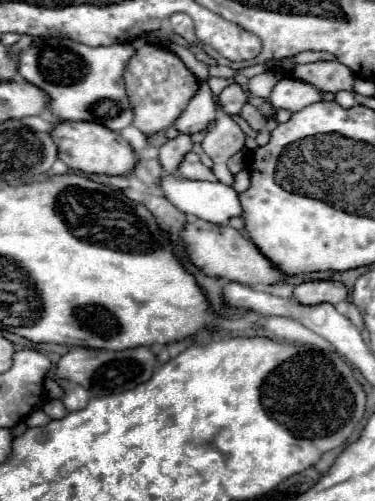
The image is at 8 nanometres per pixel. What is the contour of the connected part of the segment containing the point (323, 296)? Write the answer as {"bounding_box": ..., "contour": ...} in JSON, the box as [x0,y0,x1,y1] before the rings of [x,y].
{"bounding_box":[295,280,347,304],"contour":[[[317,280],[317,282],[301,282],[295,286],[295,298],[301,304],[339,304],[347,300],[347,288],[335,280]]]}

